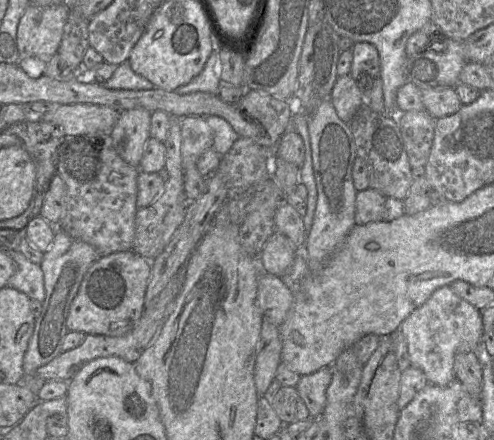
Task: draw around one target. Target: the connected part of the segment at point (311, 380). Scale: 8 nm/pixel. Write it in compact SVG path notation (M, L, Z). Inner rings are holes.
M331 366L300 377L296 389L299 398L304 401L309 410L310 418L317 419L321 415L326 402L326 390L331 379Z

